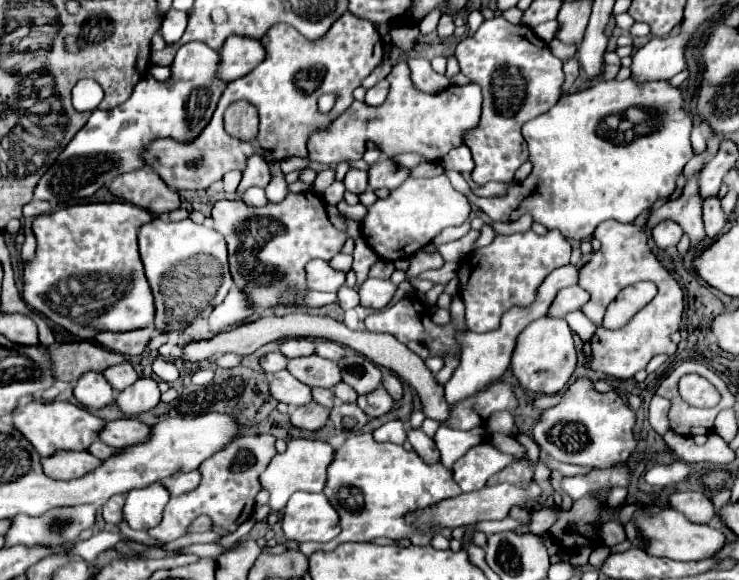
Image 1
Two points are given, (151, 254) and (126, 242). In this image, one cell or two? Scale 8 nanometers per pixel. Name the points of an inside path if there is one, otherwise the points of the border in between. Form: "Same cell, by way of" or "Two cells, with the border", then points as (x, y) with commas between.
Two cells, with the border (153, 326), (155, 319), (154, 300), (145, 274), (144, 264), (139, 254), (137, 236), (139, 230), (146, 223), (151, 223), (155, 216)

